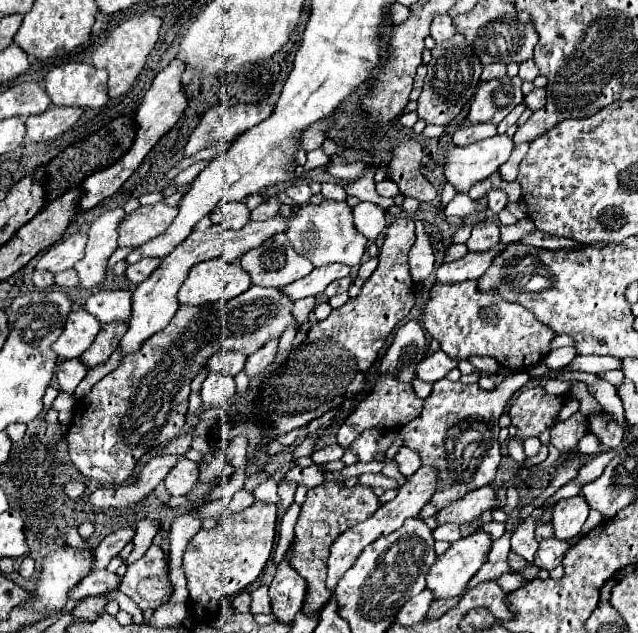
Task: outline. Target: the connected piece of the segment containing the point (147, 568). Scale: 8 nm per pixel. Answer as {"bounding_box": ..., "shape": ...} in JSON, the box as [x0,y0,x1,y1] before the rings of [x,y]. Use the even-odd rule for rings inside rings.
{"bounding_box":[119,546,173,610],"shape":[[[151,546],[143,554],[143,558],[133,562],[123,576],[119,590],[127,594],[141,610],[155,610],[163,602],[167,602],[173,590],[169,584],[163,550],[159,546]]]}

